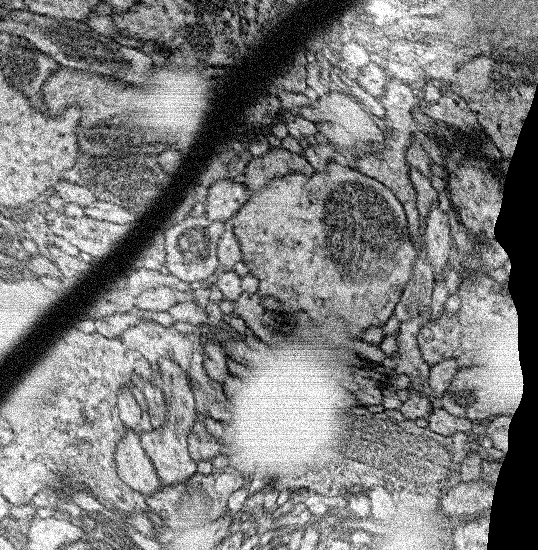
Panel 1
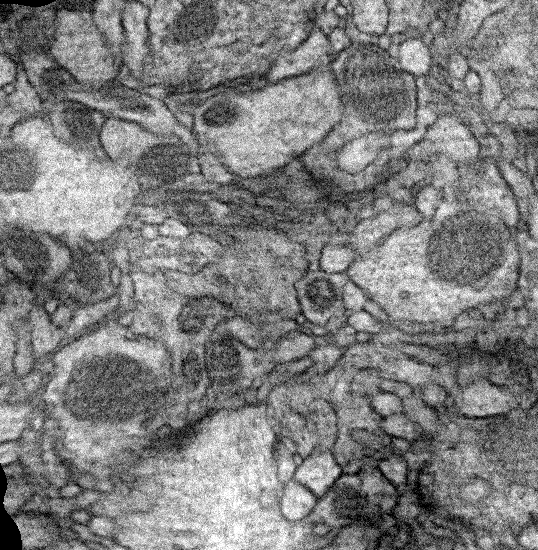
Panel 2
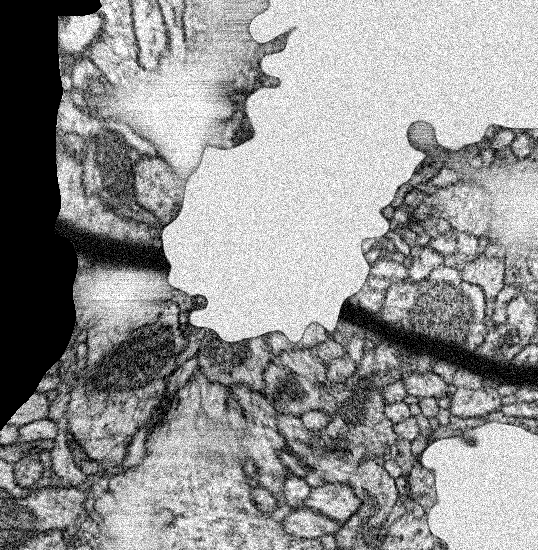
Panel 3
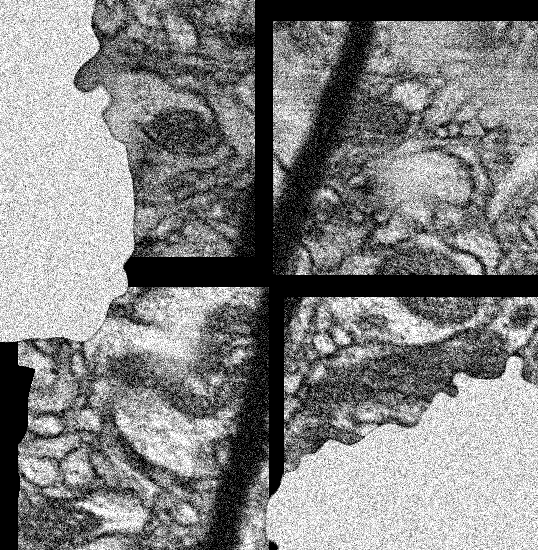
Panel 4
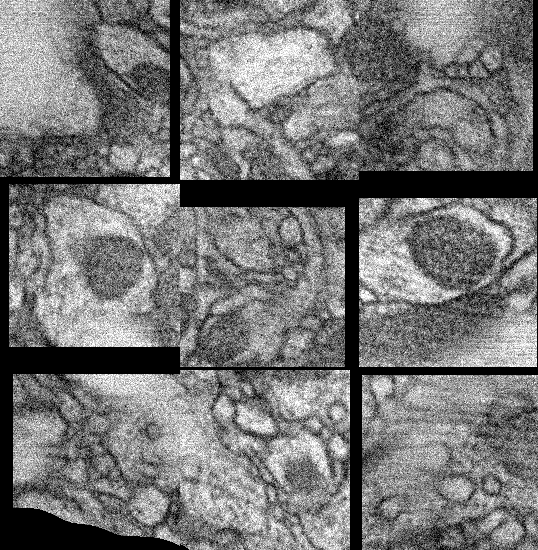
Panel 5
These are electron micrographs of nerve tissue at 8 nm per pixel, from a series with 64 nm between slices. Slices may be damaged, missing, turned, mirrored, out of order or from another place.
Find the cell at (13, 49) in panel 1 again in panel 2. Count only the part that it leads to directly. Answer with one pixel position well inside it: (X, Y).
(78, 125)

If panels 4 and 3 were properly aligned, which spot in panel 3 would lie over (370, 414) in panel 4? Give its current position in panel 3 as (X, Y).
(399, 395)

